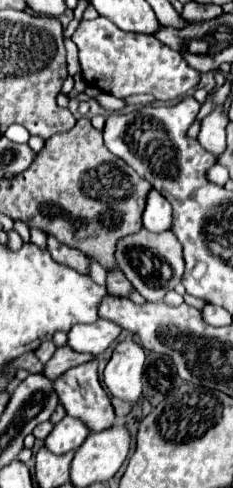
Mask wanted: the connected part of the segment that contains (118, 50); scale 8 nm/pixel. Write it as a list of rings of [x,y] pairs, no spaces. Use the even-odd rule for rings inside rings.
[[[104,17],[80,21],[72,41],[80,49],[80,65],[86,83],[120,99],[150,93],[154,99],[176,101],[200,81],[200,73],[194,71],[178,51],[166,47],[154,35],[130,35]]]

